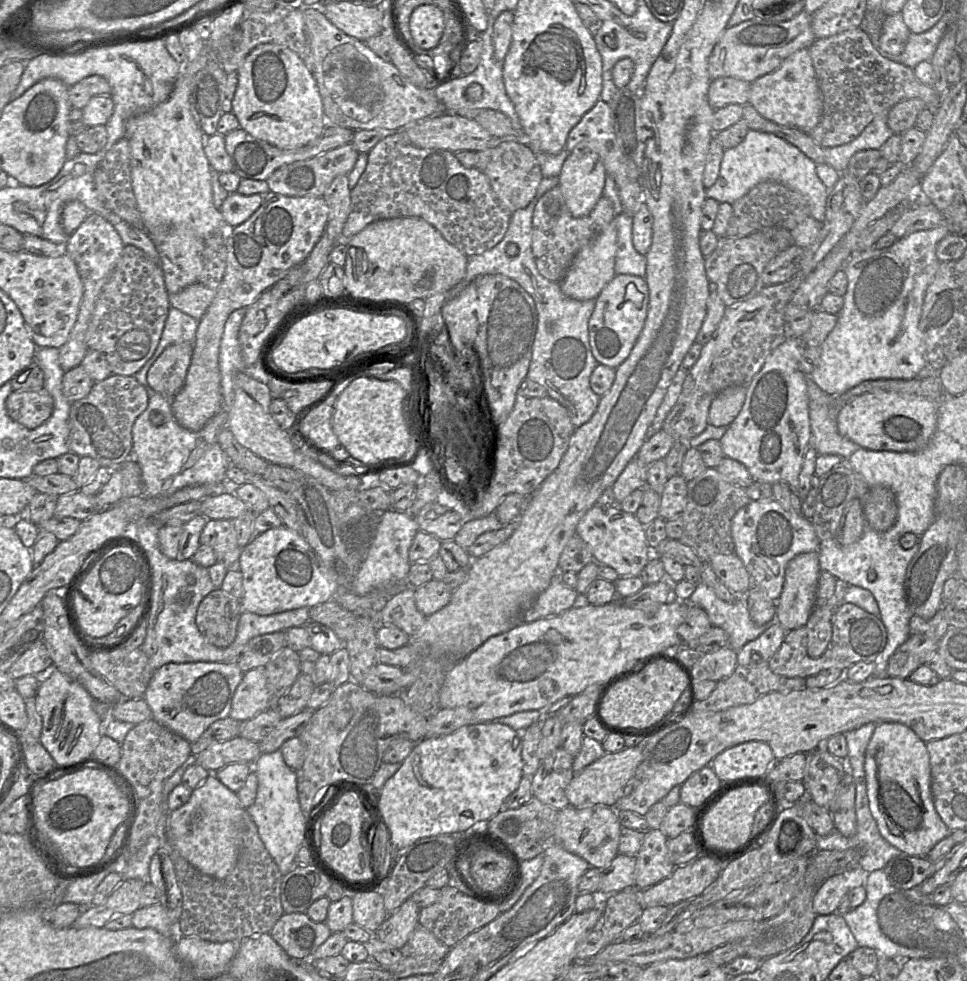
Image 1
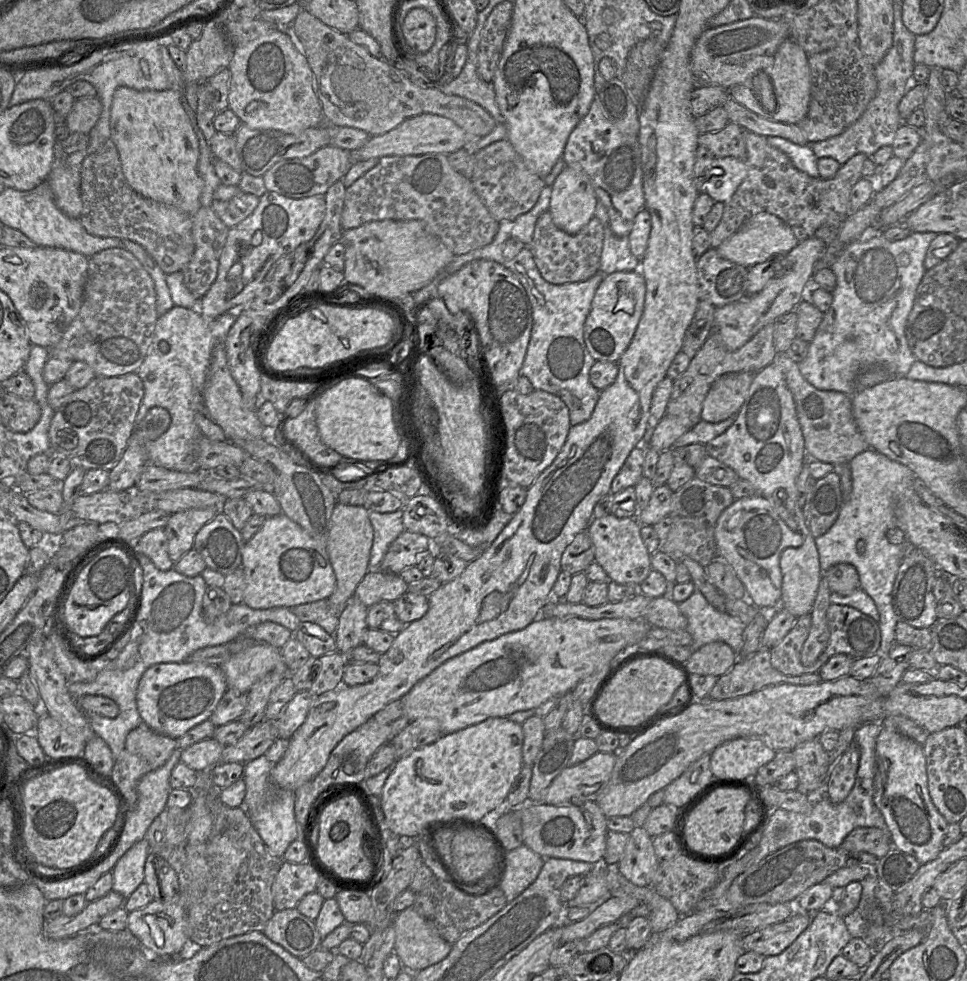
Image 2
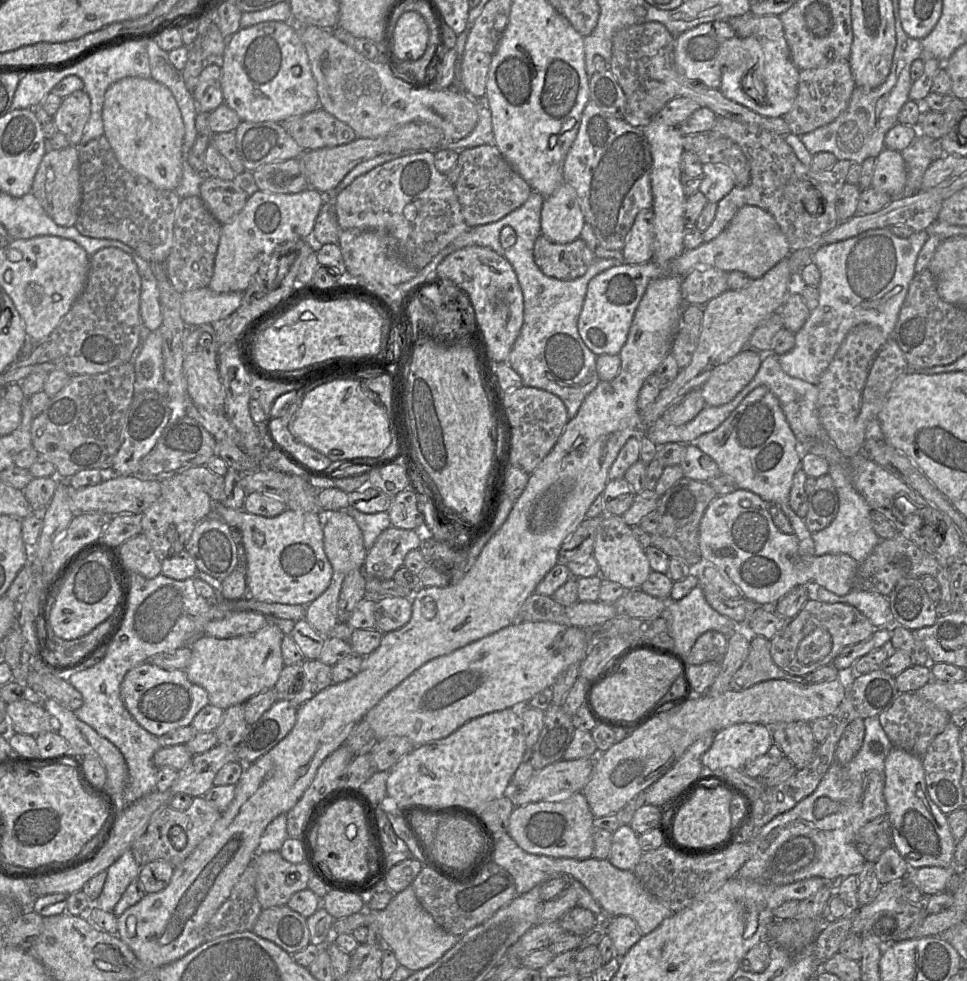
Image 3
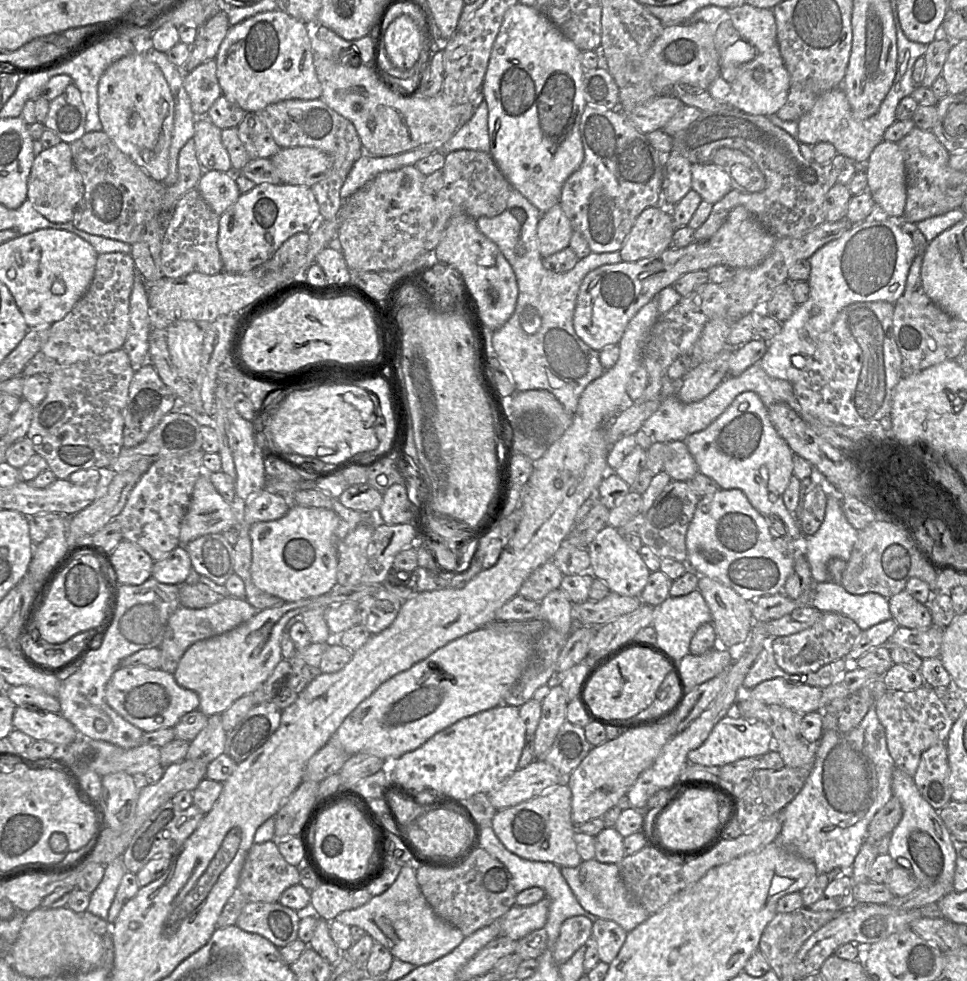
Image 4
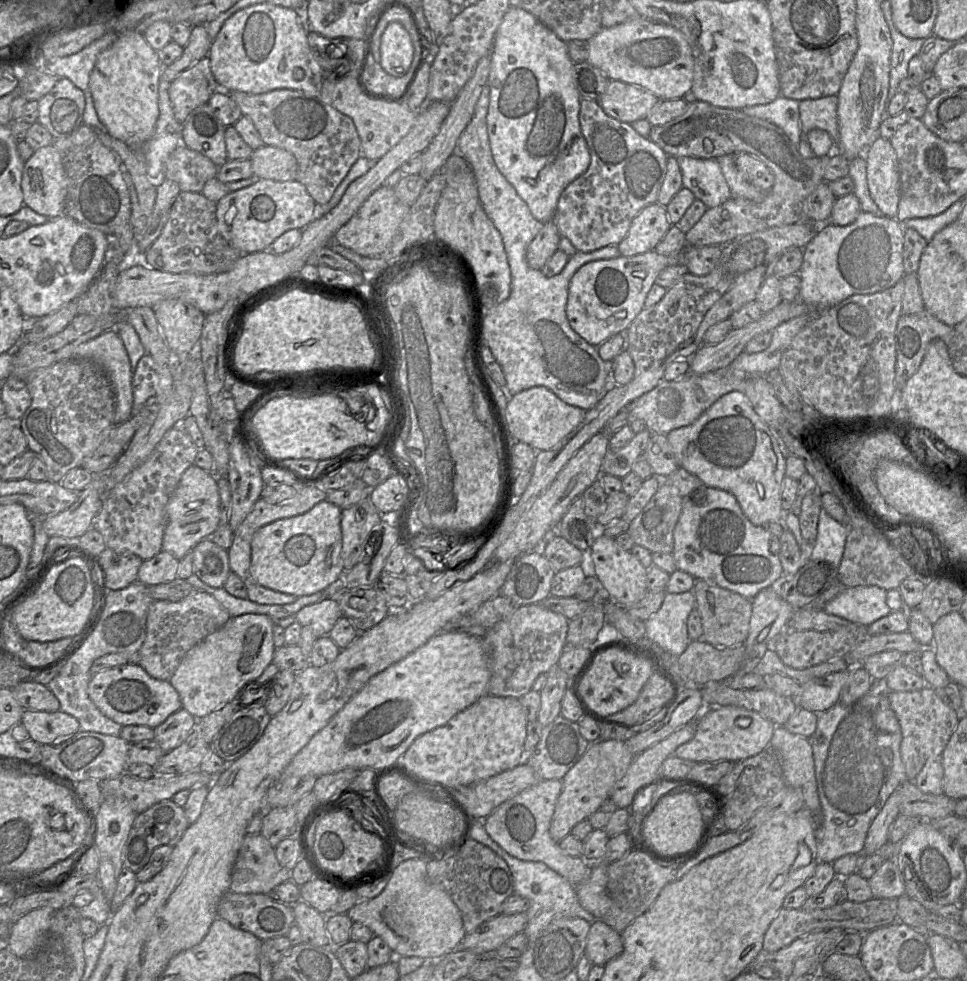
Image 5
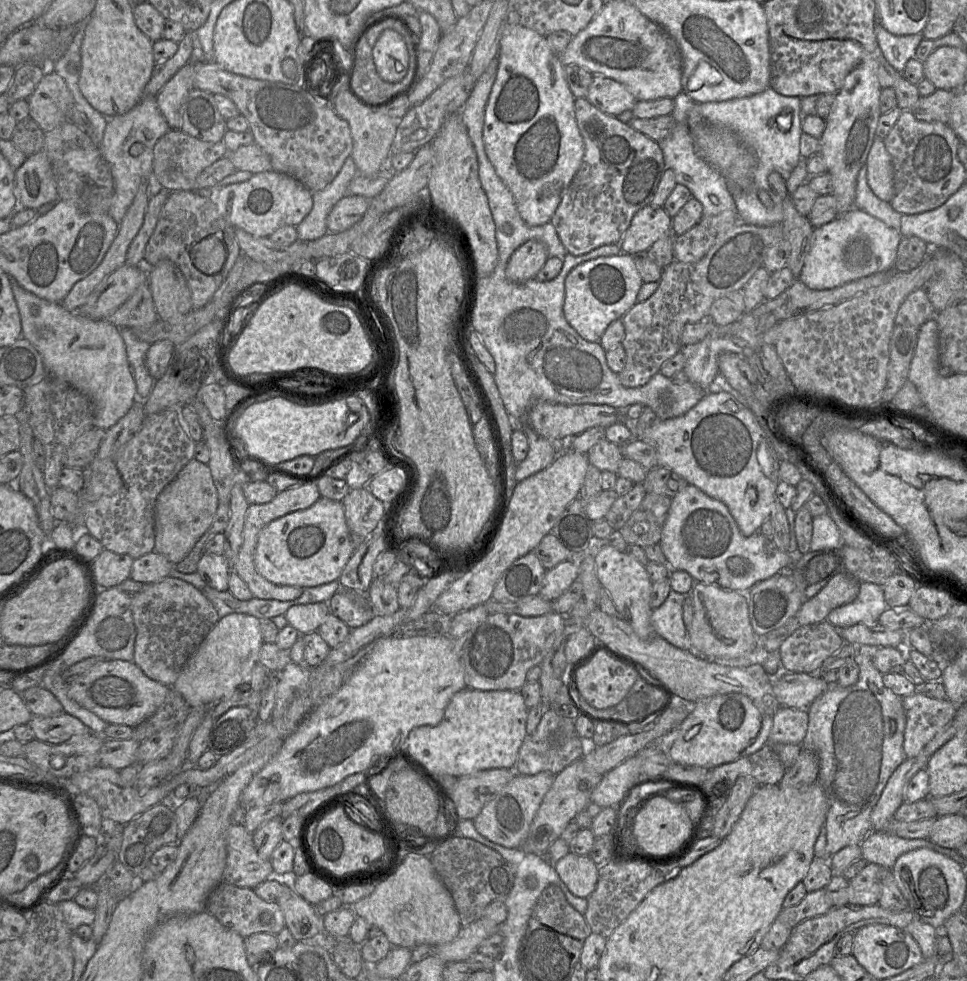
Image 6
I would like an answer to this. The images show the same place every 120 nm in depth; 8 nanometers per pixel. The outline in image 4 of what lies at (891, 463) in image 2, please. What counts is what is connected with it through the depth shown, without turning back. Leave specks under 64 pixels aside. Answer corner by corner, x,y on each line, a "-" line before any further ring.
814,466
810,478
819,484
828,496
825,517
820,528
812,536
806,536
805,543
803,542
803,553
810,566
813,580
820,583
829,581
827,563
831,559
839,558
844,561
849,560
853,546
857,540
858,530
848,522
841,508
841,498
848,495
839,493

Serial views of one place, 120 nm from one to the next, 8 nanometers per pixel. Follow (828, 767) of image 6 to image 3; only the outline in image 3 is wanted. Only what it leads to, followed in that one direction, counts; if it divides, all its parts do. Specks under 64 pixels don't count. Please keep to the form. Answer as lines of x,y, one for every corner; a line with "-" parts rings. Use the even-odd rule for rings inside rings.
878,716
865,718
864,729
862,747
849,763
840,765
834,760
811,795
791,810
773,818
749,841
752,843
752,856
739,869
737,878
761,882
778,849
797,836
805,836
813,841
815,858
808,866
793,874
795,882
812,877
832,881
839,877
857,876
863,870
866,860
857,850
857,834
866,823
887,813
883,793
884,761
892,748
-
874,741
881,744
881,751
877,754
870,750
870,744

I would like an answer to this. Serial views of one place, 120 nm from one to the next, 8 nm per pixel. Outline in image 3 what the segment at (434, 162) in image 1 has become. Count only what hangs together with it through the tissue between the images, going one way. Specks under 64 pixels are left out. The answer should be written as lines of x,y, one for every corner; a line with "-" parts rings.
422,151
416,154
398,157
394,160
384,163
381,166
372,169
364,175
359,176
348,187
341,190
340,192
335,192
335,209
340,229
343,231
359,229
386,232
396,241
399,253
402,256
402,258
416,270
423,270
441,250
447,247
453,240
455,240
461,234
465,233
470,229
470,227
466,224
464,220
461,211
461,206
458,202
454,190
454,185
449,182
445,174
442,174
436,169
434,160
435,151

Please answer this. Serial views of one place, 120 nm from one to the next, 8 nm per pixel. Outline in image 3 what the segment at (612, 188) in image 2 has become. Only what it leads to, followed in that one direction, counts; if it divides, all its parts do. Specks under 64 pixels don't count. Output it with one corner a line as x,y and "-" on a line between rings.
589,101
564,161
563,183
575,191
585,222
591,226
599,246
622,250
637,214
652,208
651,169
651,149
642,128
605,113

